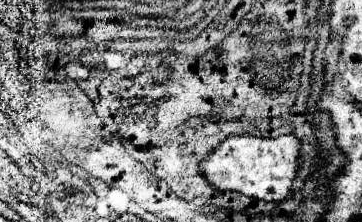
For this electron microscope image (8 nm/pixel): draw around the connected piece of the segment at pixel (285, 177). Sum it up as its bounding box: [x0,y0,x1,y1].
[200,135,300,201]

